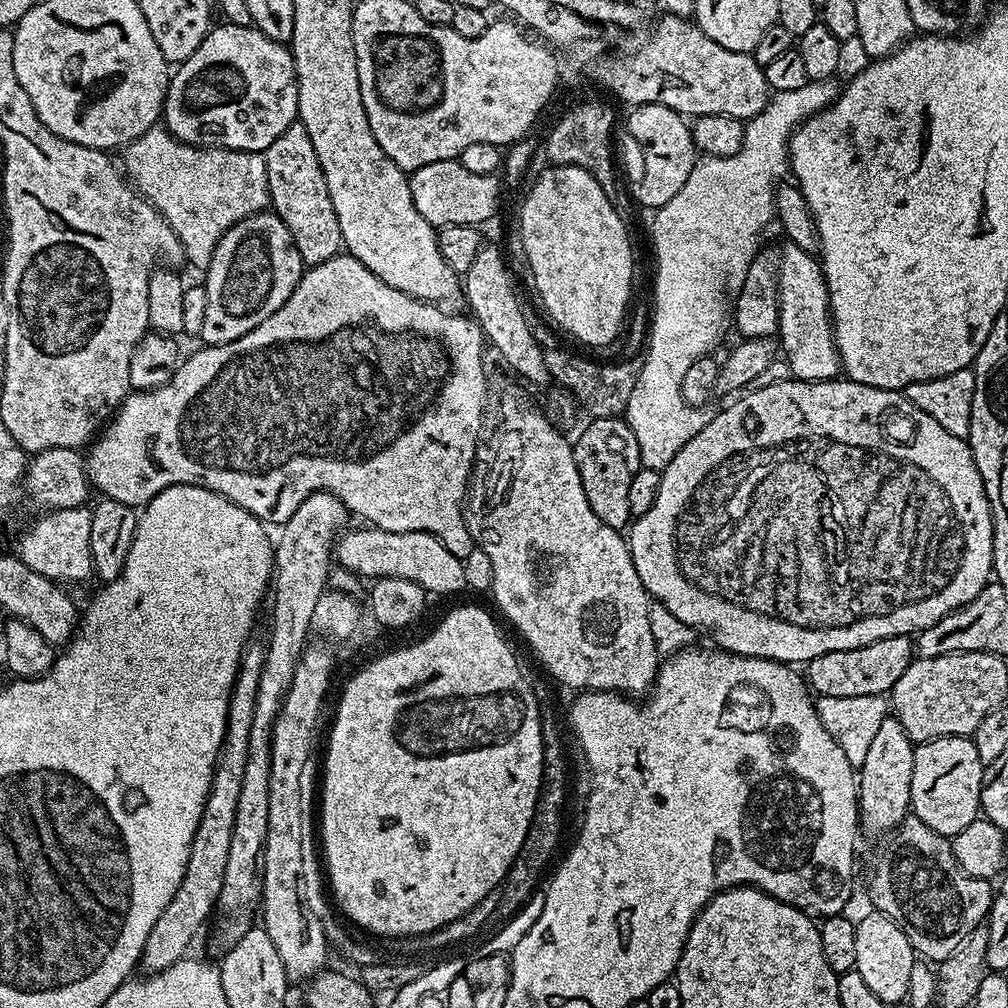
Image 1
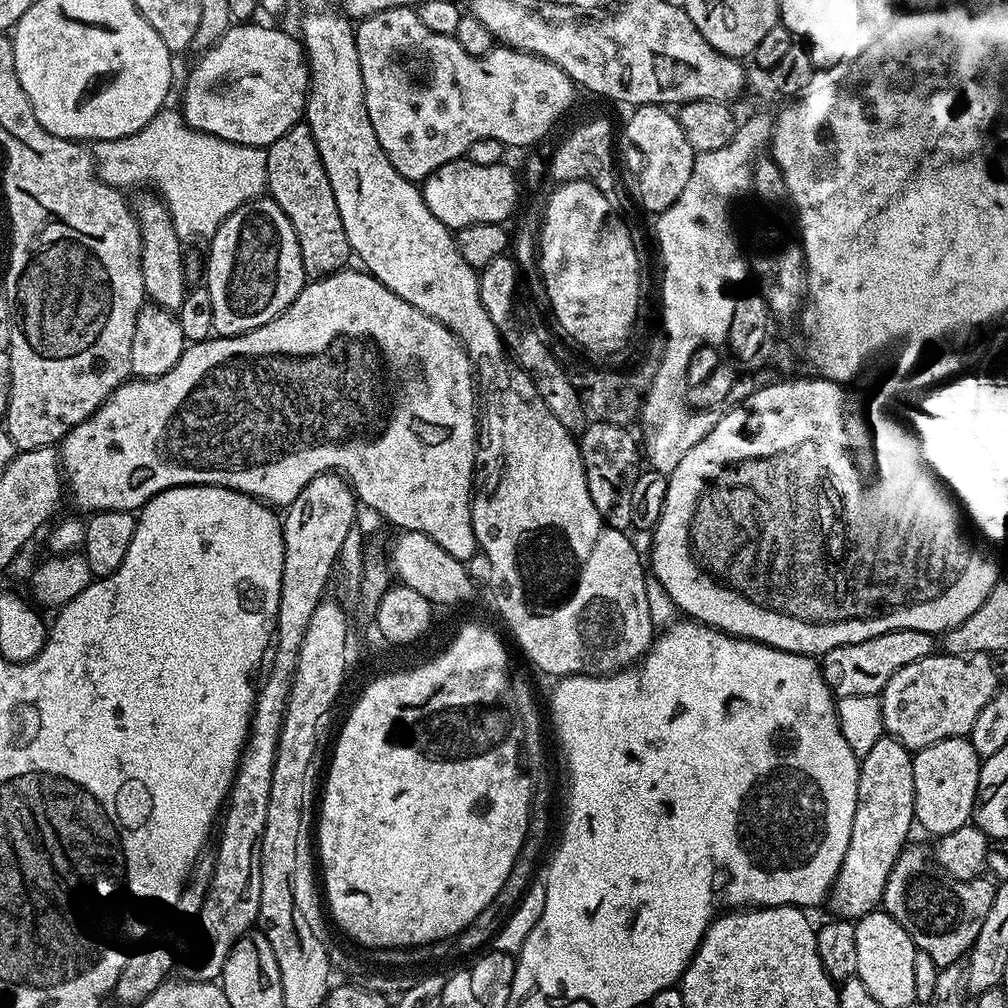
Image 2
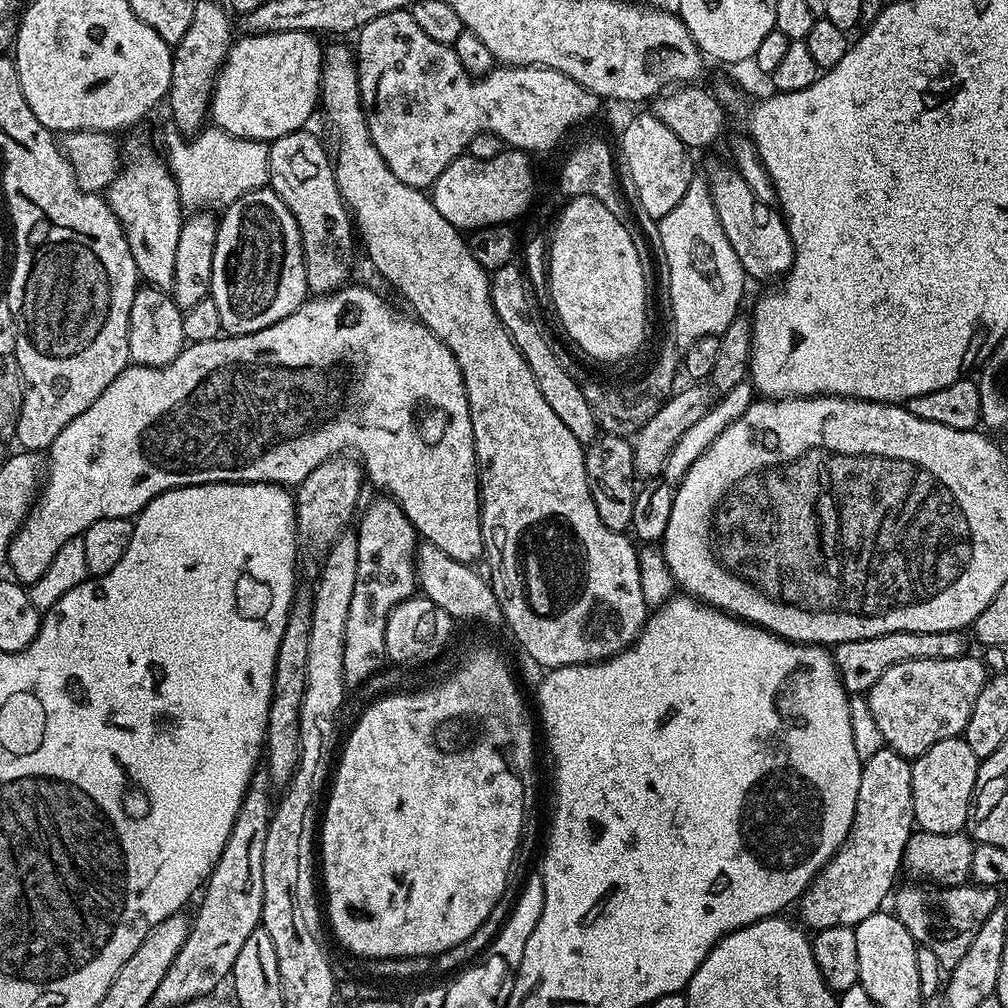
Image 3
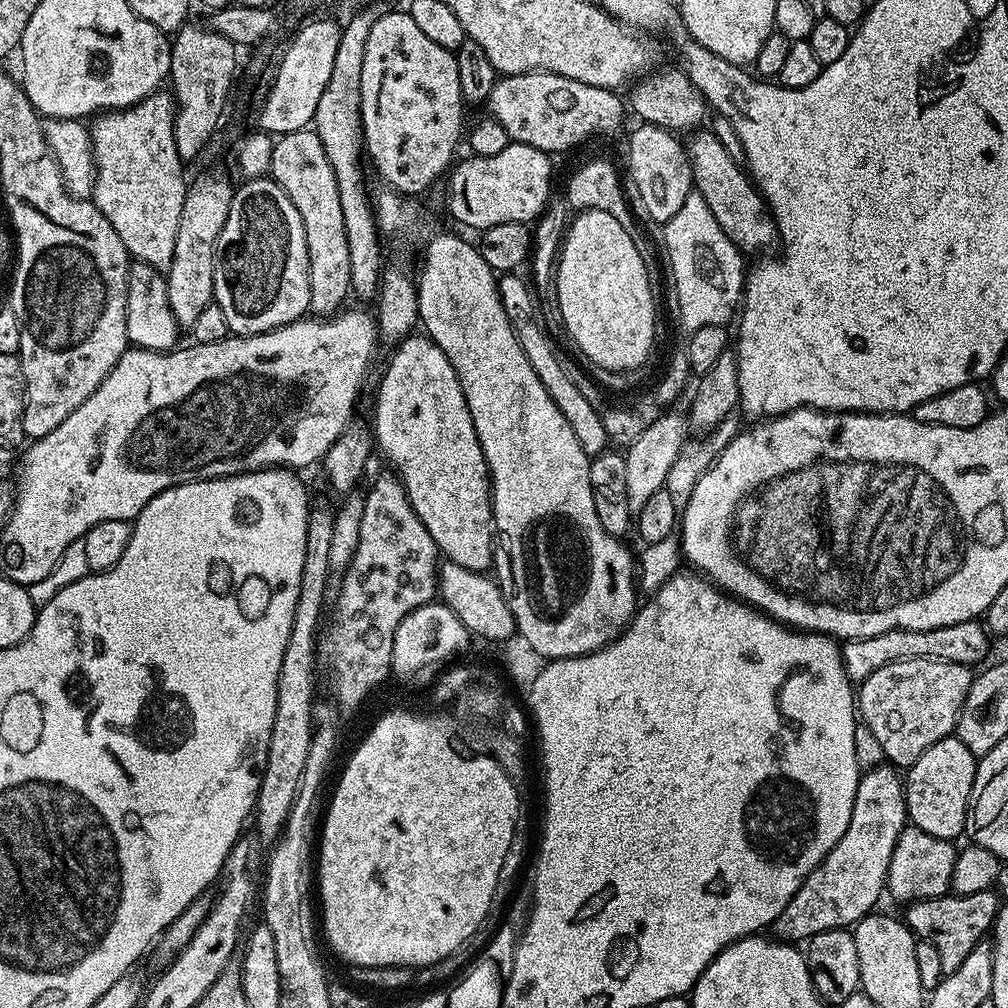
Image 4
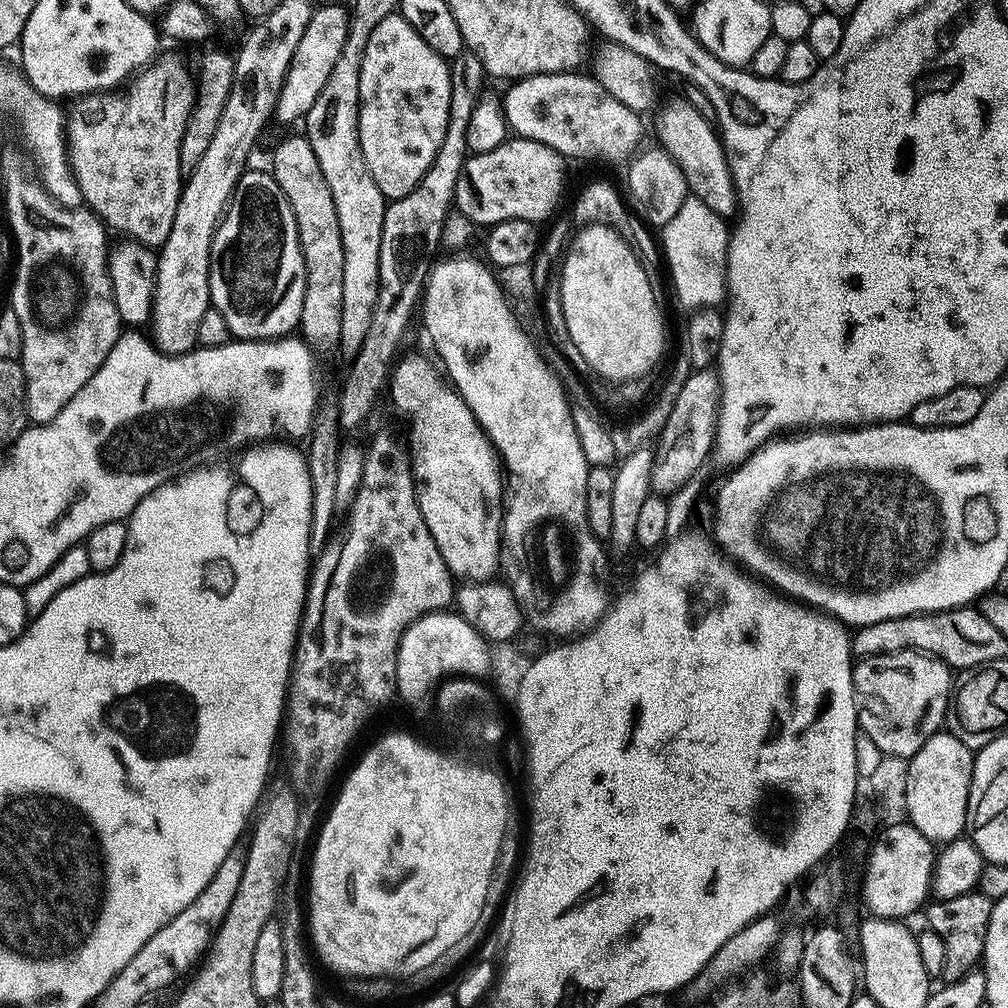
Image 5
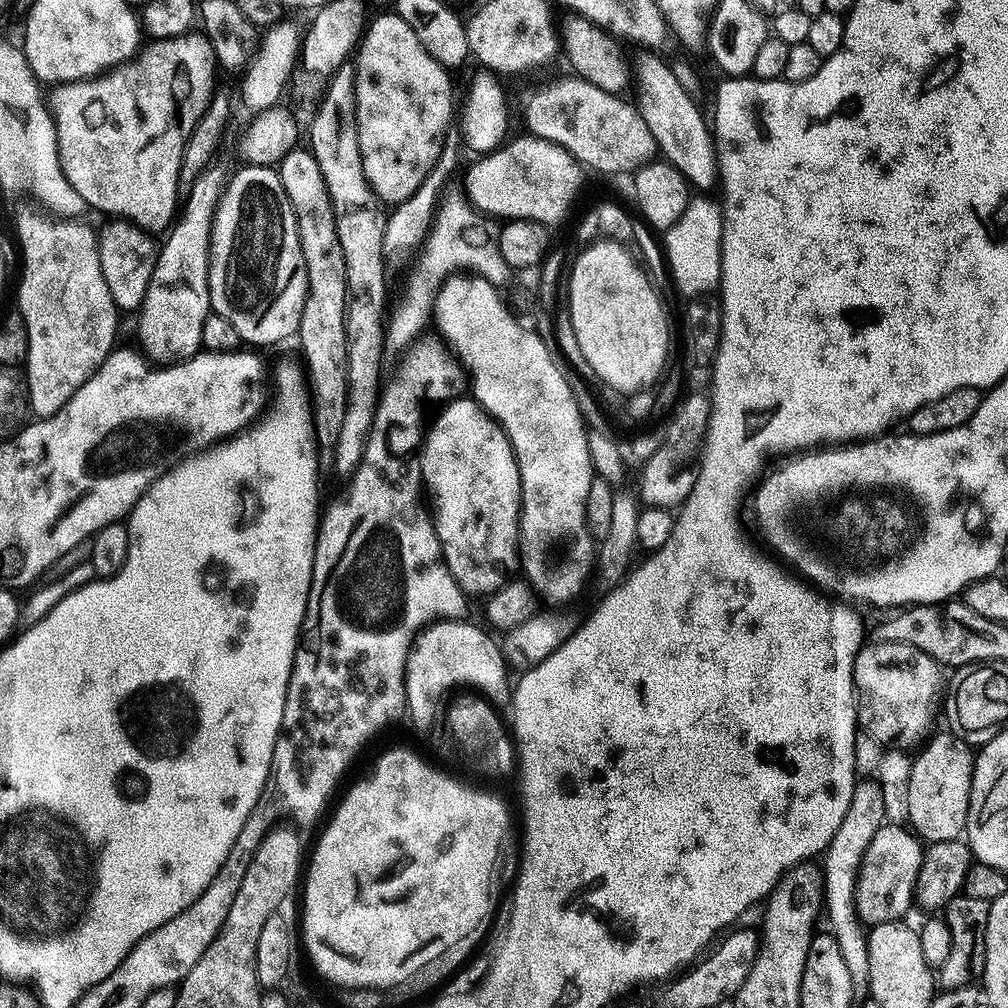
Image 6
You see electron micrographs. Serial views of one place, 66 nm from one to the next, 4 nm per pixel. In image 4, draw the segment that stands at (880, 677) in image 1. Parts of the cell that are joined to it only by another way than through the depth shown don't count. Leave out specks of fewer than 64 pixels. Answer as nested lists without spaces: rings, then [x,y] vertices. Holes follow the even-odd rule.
[[[979,619],[960,621],[954,625],[938,626],[934,629],[906,630],[905,628],[895,628],[889,632],[874,634],[870,638],[843,641],[843,643],[840,644],[840,657],[844,663],[844,669],[848,675],[848,679],[852,681],[853,685],[858,686],[868,678],[874,670],[878,670],[882,666],[886,666],[895,660],[907,660],[910,656],[917,656],[918,658],[926,658],[929,656],[932,660],[945,660],[951,664],[976,666],[976,663],[988,652],[988,639],[990,639],[990,633]]]

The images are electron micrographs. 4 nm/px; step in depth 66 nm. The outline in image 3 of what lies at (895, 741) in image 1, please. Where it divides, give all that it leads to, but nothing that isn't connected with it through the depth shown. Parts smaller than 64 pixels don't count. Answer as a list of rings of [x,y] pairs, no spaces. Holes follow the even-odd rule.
[[[885,746],[874,758],[863,761],[858,782],[858,802],[847,836],[838,851],[821,868],[798,900],[799,921],[811,931],[834,926],[856,927],[870,914],[881,911],[901,871],[908,839],[914,831],[912,761]]]

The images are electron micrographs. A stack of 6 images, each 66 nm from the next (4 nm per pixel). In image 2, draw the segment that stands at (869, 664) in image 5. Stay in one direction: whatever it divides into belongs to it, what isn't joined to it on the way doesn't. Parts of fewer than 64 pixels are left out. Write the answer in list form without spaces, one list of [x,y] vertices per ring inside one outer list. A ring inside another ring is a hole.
[[[986,652],[969,656],[933,654],[902,666],[879,695],[885,733],[902,742],[913,754],[946,738],[967,737],[982,706],[998,691],[992,660]]]

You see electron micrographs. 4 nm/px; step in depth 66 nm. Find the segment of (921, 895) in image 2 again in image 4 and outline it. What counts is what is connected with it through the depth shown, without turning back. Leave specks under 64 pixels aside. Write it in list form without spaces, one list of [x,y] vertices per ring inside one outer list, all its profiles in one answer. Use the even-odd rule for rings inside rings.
[[[992,890],[965,896],[947,894],[919,899],[907,905],[906,923],[921,941],[930,943],[938,950],[941,970],[947,974],[958,970],[966,954],[970,954],[970,950],[974,950],[974,946],[978,946],[991,933],[1000,905],[997,893]]]

